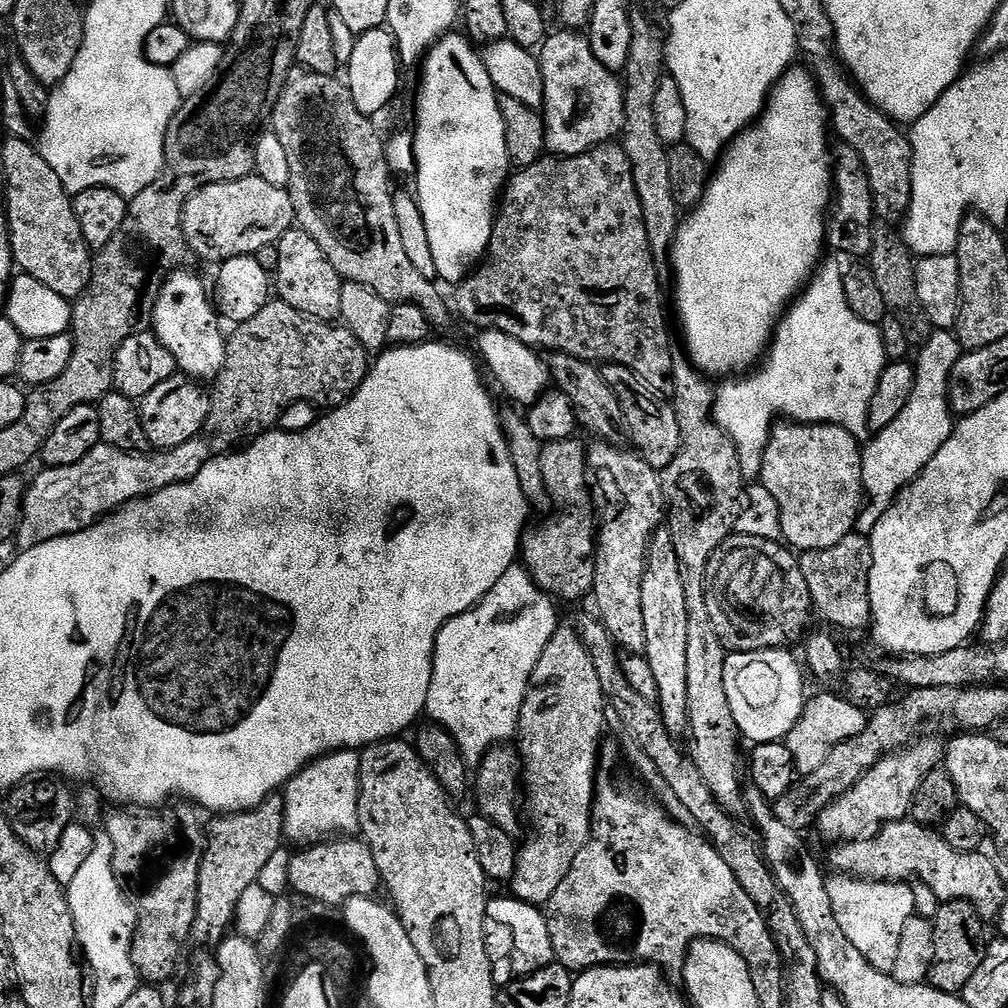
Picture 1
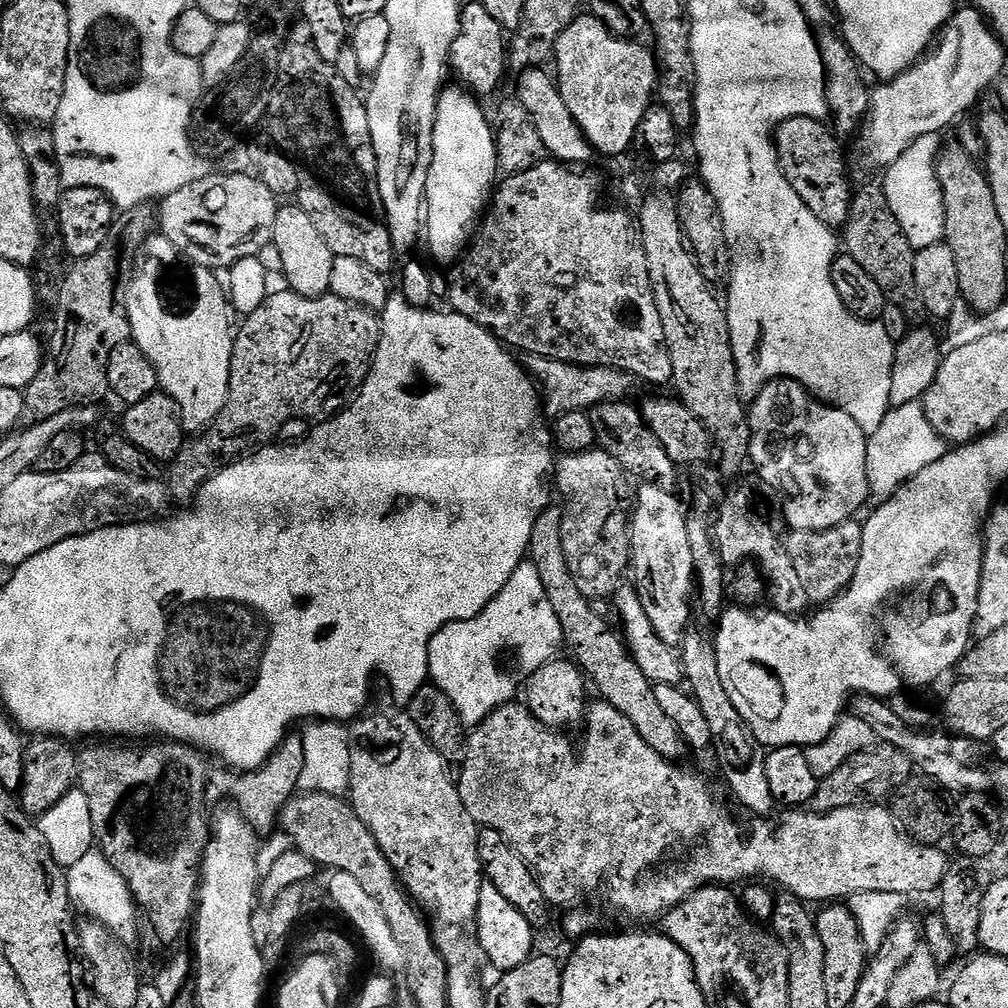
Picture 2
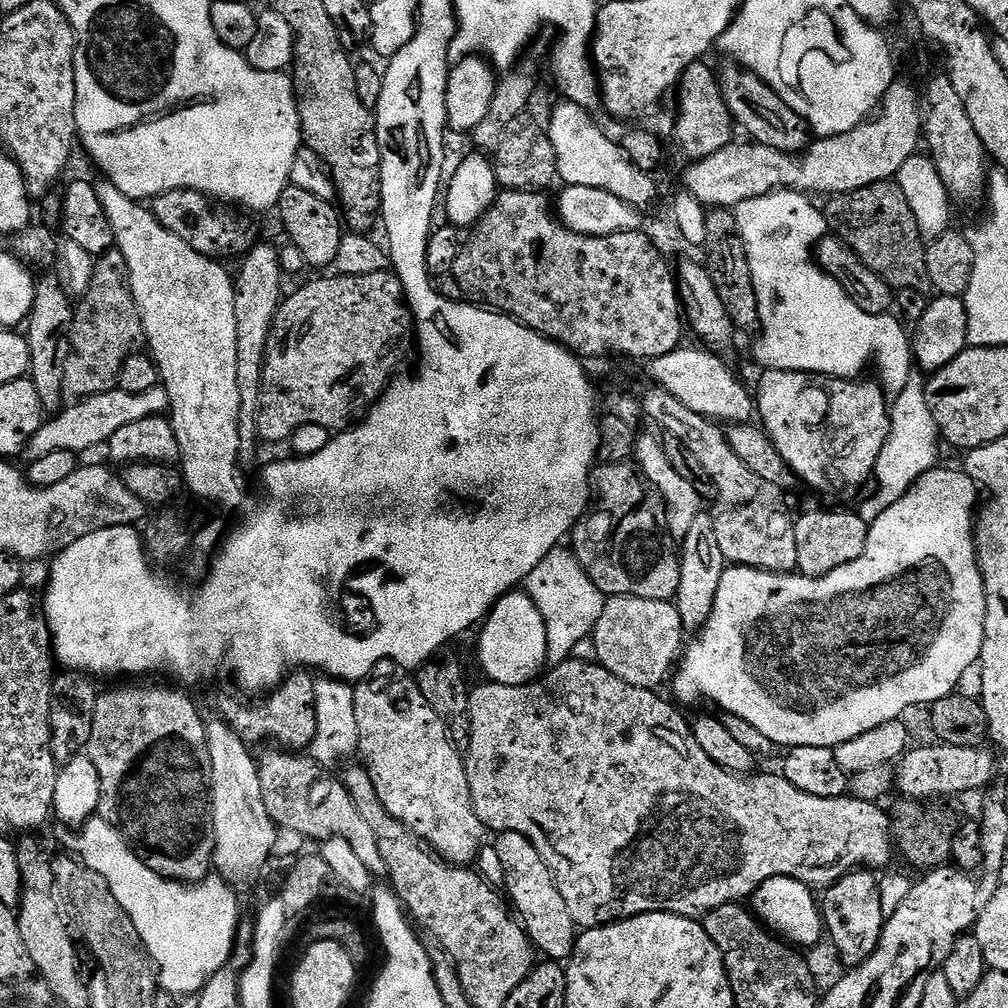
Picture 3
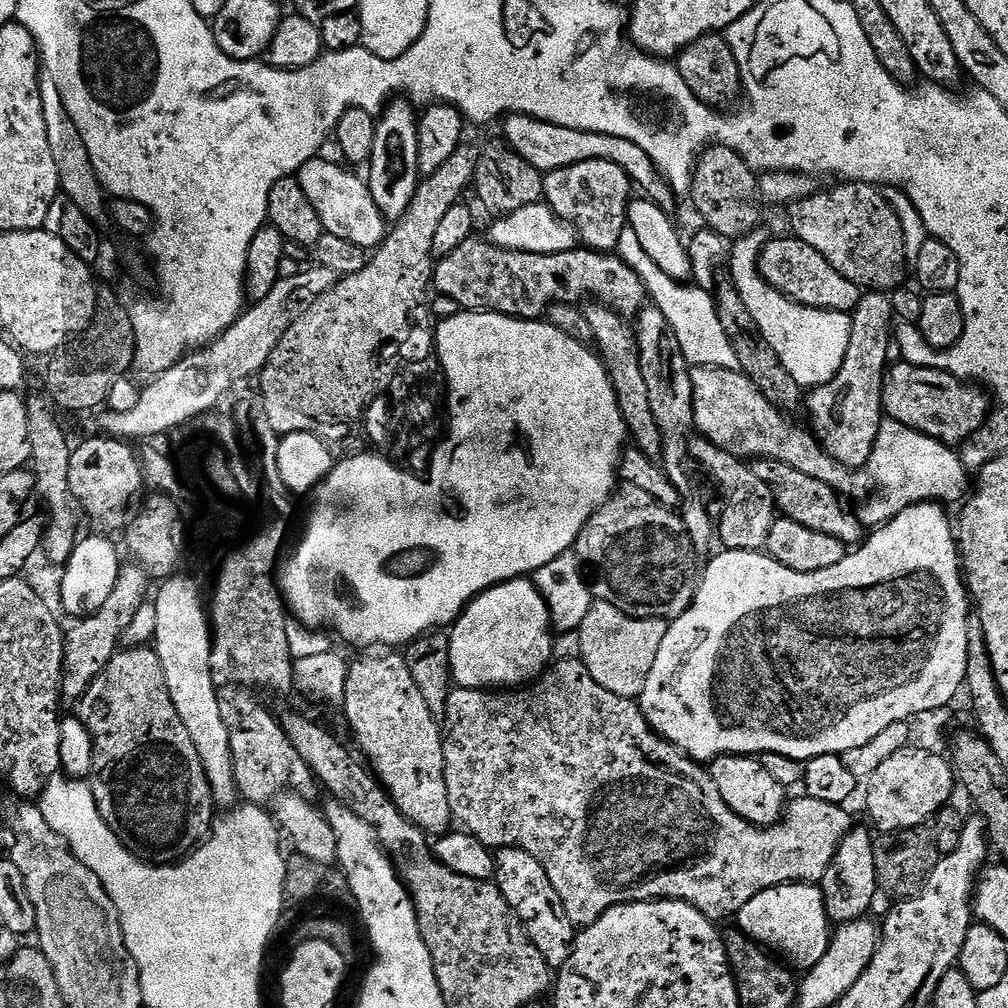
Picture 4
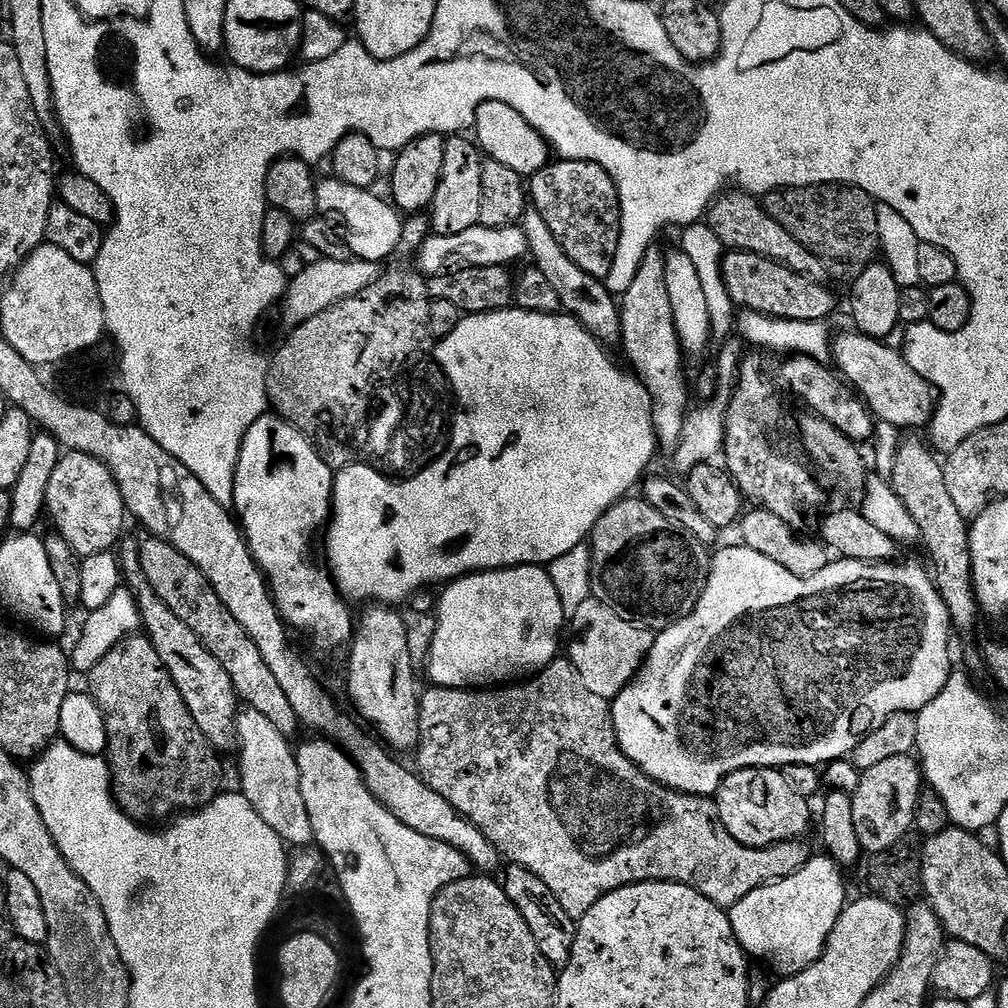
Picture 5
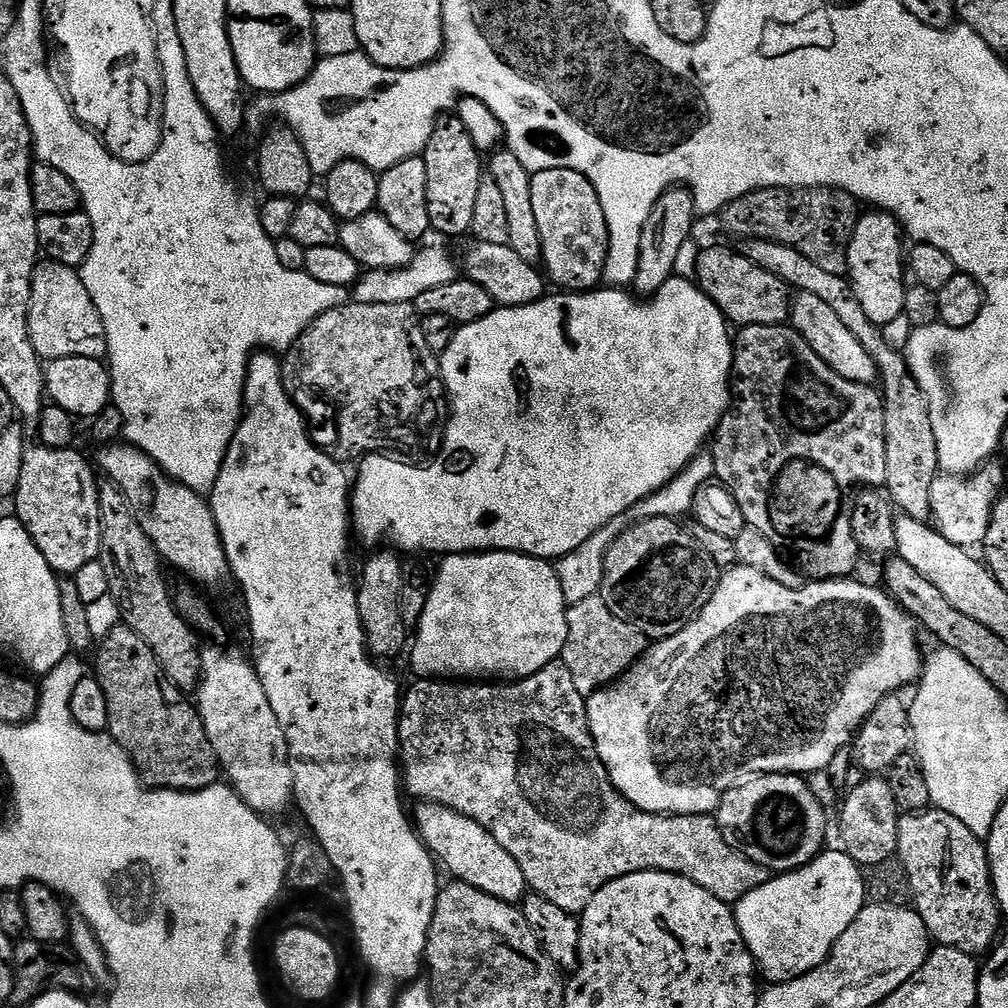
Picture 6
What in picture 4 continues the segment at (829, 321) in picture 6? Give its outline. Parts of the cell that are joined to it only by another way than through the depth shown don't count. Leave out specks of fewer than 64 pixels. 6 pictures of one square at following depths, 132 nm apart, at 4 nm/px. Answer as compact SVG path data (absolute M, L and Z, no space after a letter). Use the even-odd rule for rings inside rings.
M897 362L884 373L885 417L896 419L903 426L912 427L946 445L963 445L984 425L990 411L988 400L989 393L983 387L937 368L915 368L912 364Z

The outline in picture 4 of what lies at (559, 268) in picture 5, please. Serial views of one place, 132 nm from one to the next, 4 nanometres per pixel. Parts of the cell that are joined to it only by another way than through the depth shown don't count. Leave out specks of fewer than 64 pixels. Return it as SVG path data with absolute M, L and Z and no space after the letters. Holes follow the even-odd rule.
M588 302L583 305L590 330L594 330L592 344L601 360L618 398L618 406L622 410L622 418L628 427L631 443L642 454L652 460L659 461L664 454L662 430L658 430L658 422L654 419L654 410L650 406L650 394L646 391L646 378L642 378L640 351L636 341L635 327L619 312L615 312L603 302Z

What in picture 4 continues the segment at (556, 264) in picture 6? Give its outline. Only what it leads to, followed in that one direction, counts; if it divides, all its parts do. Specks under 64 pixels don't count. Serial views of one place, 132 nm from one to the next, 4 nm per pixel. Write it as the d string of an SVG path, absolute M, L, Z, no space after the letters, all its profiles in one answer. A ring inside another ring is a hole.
M598 159L580 162L547 173L542 180L542 196L557 217L576 229L579 241L596 252L611 253L620 244L621 235L627 231L628 205L631 204L634 185L628 174L612 161Z

